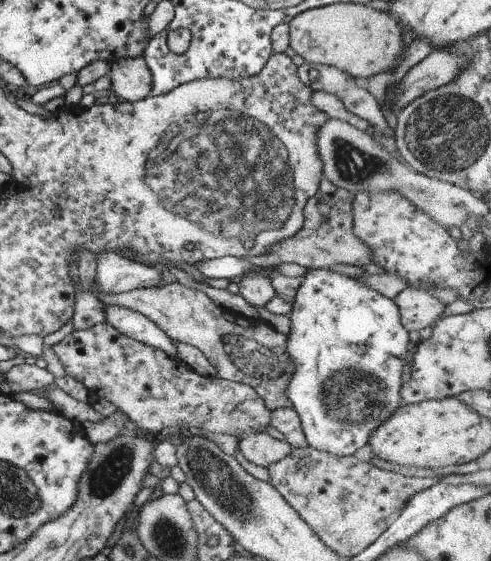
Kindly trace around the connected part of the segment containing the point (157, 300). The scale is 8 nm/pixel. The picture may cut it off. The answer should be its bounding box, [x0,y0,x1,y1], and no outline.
[90,280,293,411]

